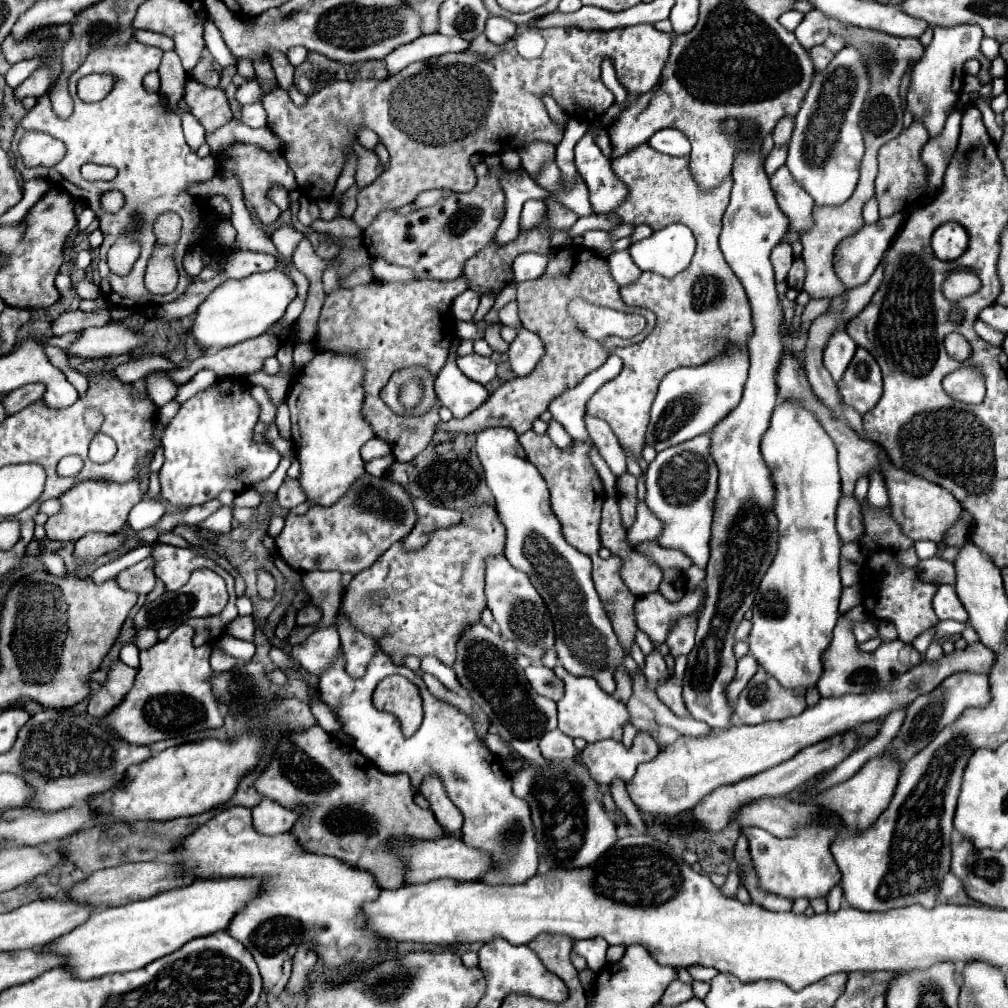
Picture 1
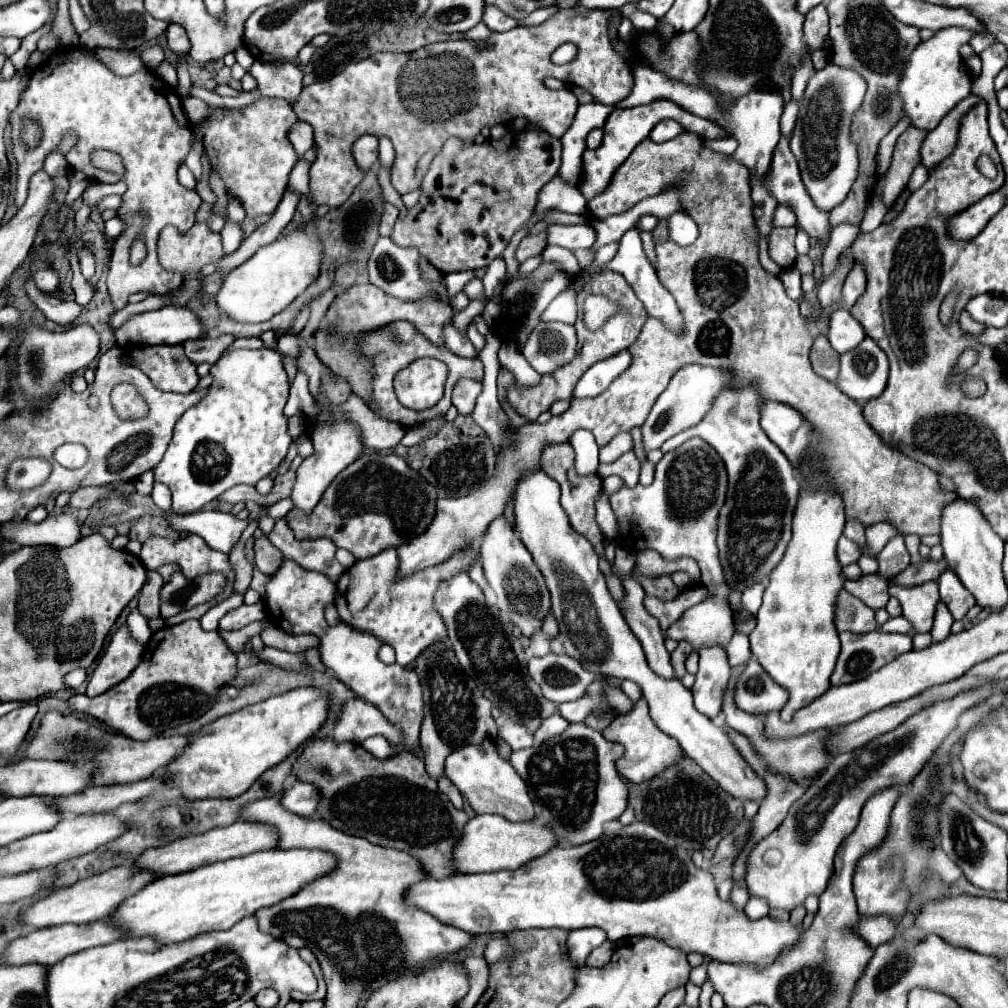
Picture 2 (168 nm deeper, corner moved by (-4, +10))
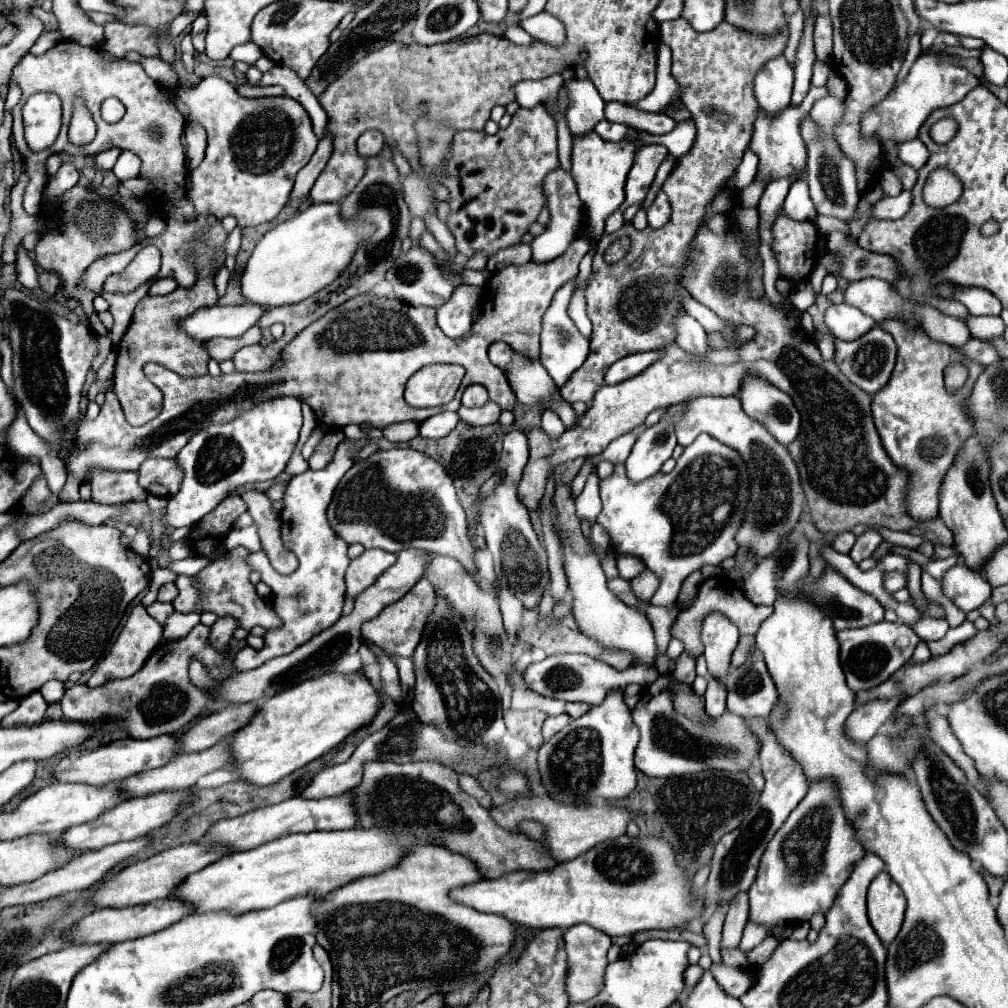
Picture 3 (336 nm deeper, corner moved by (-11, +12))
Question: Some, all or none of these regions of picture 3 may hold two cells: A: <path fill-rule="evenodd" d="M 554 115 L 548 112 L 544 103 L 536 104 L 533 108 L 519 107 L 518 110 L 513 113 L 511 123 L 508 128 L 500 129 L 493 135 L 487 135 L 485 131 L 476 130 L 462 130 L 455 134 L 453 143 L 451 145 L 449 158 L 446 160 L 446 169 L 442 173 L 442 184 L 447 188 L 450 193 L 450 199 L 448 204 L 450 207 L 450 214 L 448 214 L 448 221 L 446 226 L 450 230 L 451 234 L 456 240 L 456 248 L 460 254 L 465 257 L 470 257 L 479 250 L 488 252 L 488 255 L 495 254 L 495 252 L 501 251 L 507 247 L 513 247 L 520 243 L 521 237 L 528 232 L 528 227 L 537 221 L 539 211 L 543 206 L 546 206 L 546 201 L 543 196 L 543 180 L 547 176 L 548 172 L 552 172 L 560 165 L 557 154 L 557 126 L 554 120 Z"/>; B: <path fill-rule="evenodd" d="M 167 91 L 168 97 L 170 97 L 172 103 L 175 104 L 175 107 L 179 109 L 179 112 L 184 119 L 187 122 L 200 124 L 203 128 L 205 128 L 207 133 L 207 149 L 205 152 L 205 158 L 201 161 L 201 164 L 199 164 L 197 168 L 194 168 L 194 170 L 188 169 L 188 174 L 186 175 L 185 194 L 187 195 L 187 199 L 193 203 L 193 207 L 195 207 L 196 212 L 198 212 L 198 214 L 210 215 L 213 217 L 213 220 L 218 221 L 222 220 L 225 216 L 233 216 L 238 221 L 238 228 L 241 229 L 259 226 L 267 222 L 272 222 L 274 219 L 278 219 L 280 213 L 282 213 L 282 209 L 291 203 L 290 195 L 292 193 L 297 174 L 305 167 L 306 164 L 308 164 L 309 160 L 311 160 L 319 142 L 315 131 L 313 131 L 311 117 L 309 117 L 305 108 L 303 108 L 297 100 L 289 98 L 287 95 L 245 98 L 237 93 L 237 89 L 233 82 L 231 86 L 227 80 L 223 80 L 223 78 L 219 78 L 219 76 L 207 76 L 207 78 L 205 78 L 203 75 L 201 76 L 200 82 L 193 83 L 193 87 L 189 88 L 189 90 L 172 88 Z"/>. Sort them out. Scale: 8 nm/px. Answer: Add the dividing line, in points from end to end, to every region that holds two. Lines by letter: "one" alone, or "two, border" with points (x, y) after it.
A: one
B: one

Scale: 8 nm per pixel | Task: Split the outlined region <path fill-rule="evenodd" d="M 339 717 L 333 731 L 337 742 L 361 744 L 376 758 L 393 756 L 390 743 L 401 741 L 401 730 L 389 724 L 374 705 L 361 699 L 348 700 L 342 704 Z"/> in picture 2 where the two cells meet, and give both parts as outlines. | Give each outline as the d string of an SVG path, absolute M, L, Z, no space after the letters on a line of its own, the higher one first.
M365 700L344 702L339 717L333 731L333 739L337 742L353 741L361 744L371 736L383 736L389 743L401 741L401 730L389 724L380 710Z
M371 736L361 742L361 746L368 749L372 755L376 755L376 758L386 759L393 756L390 743L383 736Z

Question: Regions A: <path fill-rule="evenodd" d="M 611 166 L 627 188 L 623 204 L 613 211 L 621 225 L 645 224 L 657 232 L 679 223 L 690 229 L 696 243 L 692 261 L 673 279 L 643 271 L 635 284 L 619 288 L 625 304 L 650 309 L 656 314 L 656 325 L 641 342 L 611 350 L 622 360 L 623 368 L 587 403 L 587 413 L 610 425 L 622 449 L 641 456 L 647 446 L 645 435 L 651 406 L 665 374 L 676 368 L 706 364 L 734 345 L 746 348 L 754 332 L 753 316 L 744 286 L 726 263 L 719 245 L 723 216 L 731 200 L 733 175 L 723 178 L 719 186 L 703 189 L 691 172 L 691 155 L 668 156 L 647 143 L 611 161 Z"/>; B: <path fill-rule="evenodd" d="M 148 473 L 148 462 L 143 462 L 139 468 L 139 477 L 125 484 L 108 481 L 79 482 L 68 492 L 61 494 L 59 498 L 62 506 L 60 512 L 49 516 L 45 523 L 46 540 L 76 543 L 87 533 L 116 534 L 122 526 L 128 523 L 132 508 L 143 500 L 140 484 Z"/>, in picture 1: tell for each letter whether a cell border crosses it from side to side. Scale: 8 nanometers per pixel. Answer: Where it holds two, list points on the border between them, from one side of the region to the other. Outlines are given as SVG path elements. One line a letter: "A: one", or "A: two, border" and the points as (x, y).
A: one
B: one

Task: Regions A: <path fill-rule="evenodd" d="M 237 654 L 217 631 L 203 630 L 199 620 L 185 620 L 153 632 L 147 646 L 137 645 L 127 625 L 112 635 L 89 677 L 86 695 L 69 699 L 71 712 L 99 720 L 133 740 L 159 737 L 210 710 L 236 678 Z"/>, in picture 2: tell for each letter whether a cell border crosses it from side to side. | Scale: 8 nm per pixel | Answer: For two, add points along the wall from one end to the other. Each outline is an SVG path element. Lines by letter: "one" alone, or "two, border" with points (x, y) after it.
A: two, border (143, 647), (140, 661), (122, 681), (97, 695), (86, 695)

